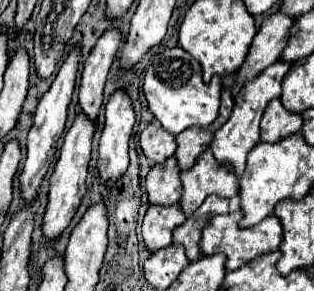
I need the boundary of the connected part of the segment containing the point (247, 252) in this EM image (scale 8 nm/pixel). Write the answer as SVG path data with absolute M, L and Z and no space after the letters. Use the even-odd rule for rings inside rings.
M241 210L239 212L231 212L225 216L213 216L209 226L203 230L203 238L201 238L201 250L203 254L217 254L223 252L227 256L227 270L237 270L239 266L245 266L247 262L255 260L261 254L267 252L275 252L279 250L281 242L283 242L283 226L281 220L277 216L269 216L265 218L261 224L251 226L251 228L241 228L239 222L241 218Z

